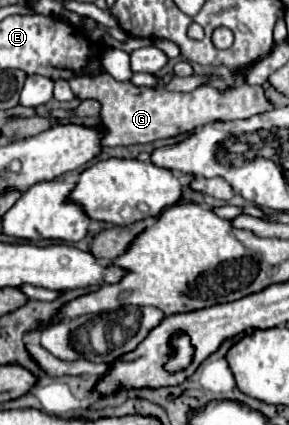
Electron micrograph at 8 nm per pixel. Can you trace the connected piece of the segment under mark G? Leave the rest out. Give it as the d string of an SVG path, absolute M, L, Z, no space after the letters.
M106 72L88 78L74 76L70 78L70 88L80 100L100 100L102 112L98 118L68 118L68 122L92 126L102 122L106 126L106 136L102 146L130 146L138 142L152 142L160 138L174 138L180 134L188 134L194 128L214 122L214 120L240 120L250 118L266 108L272 108L264 96L262 86L242 84L238 88L228 88L226 92L218 92L210 86L200 86L194 92L168 92L168 90L152 90L152 88L136 88L130 82L118 82Z

